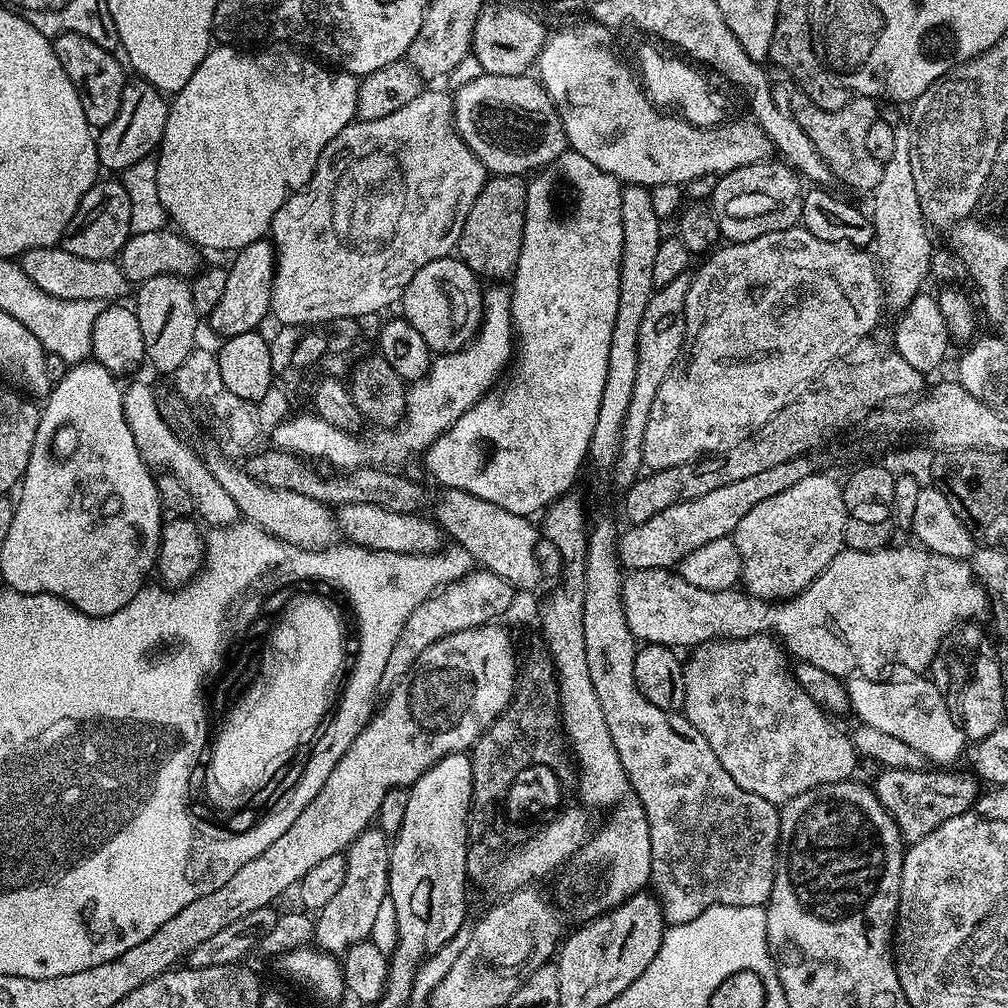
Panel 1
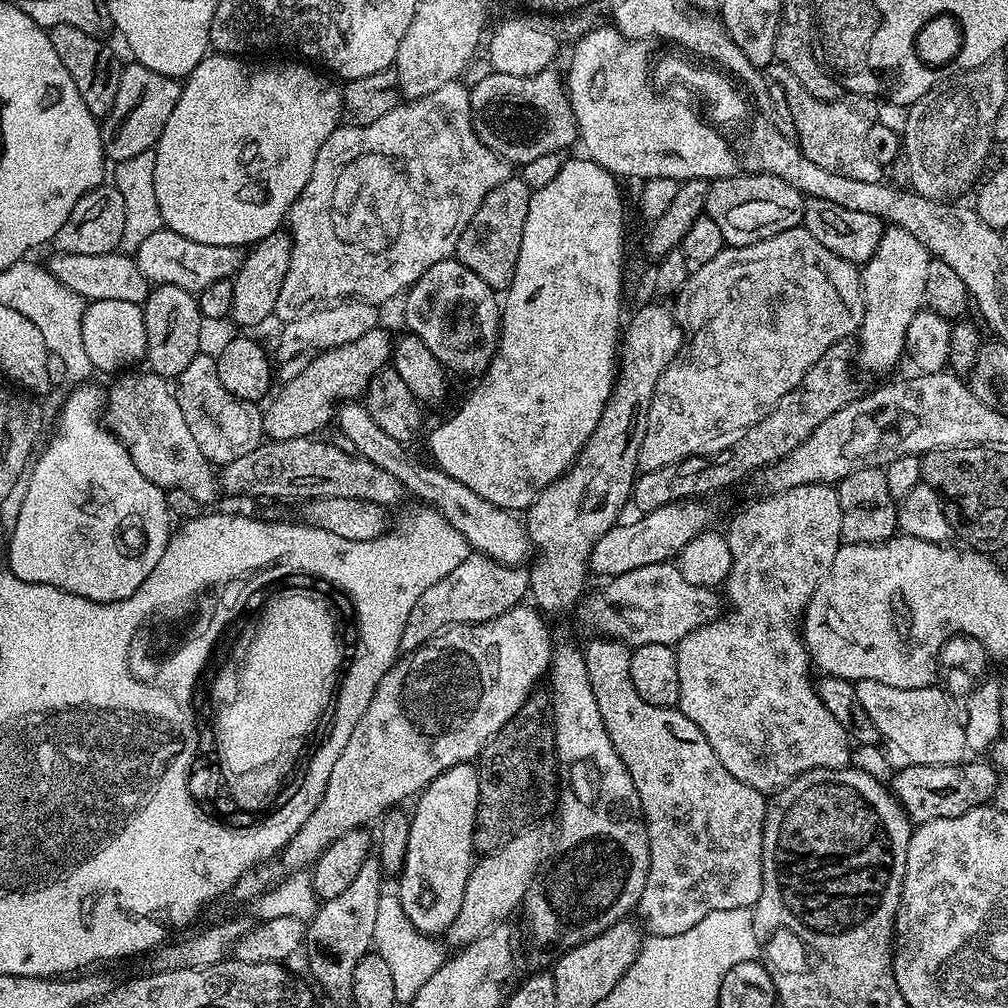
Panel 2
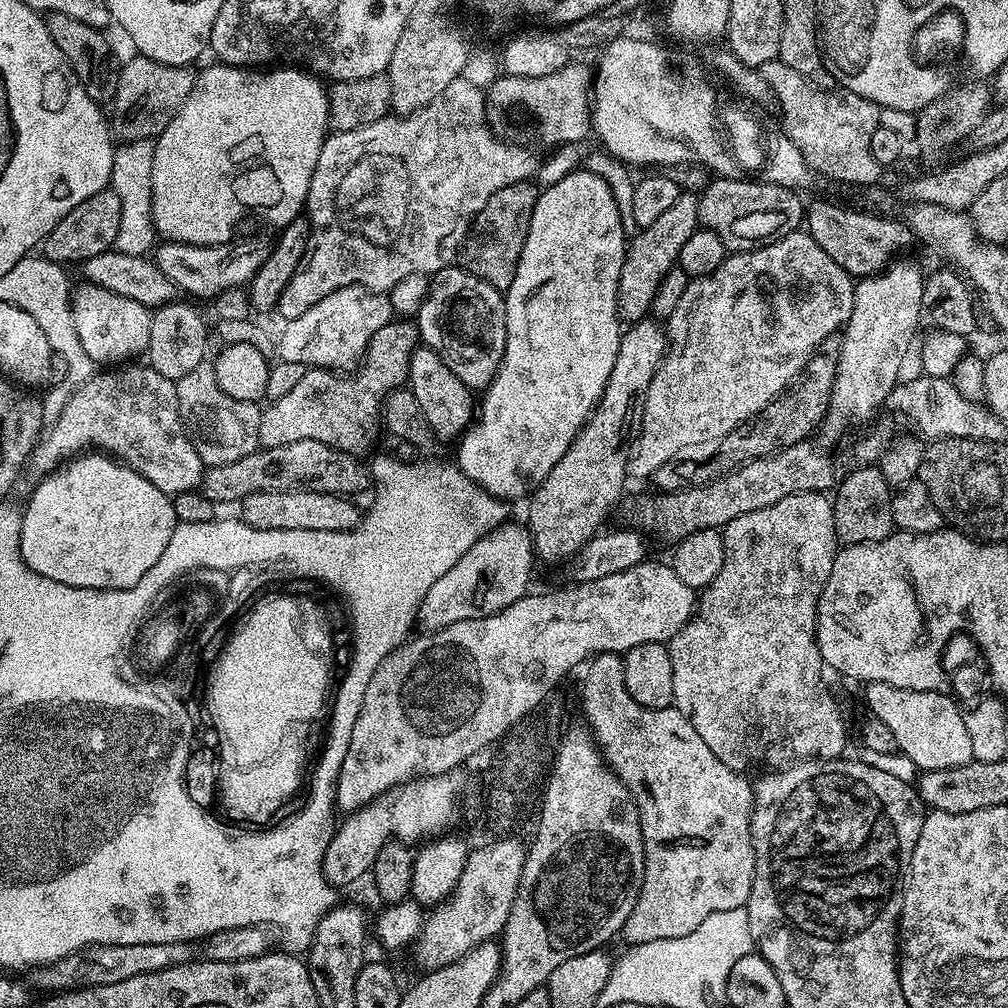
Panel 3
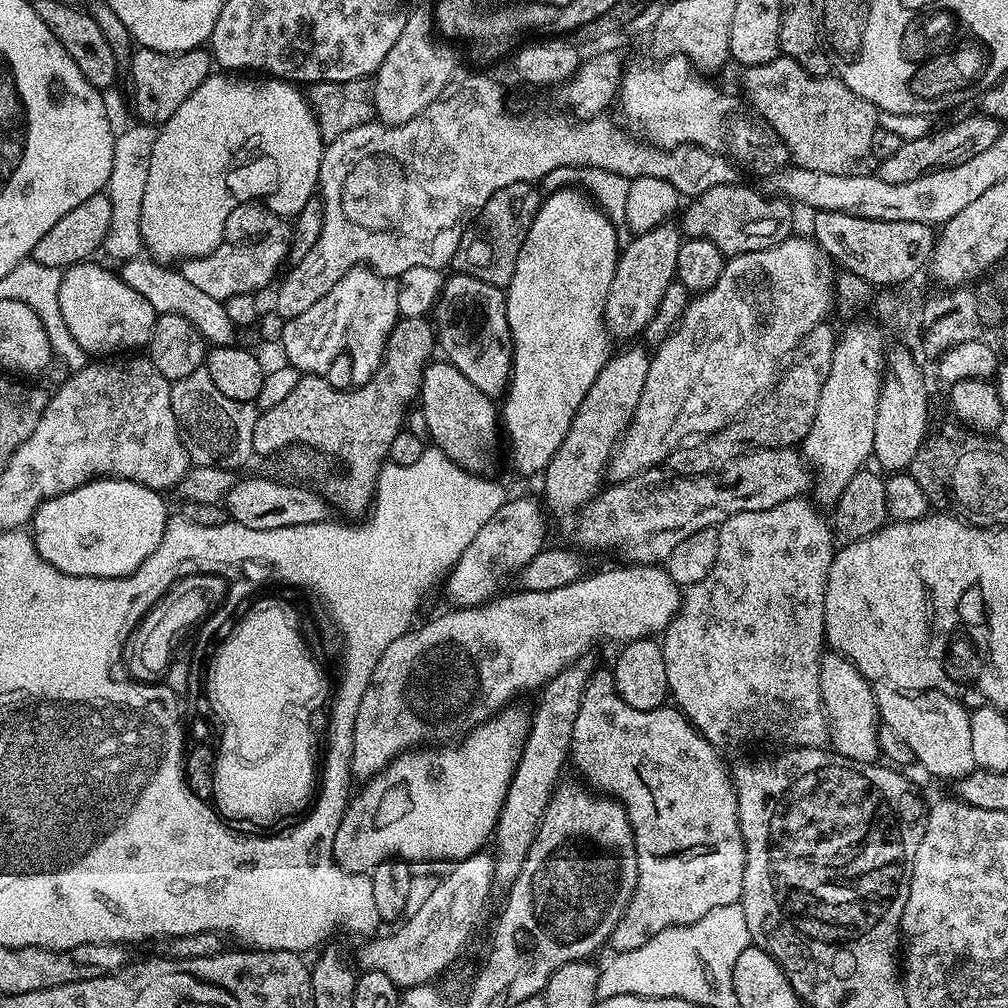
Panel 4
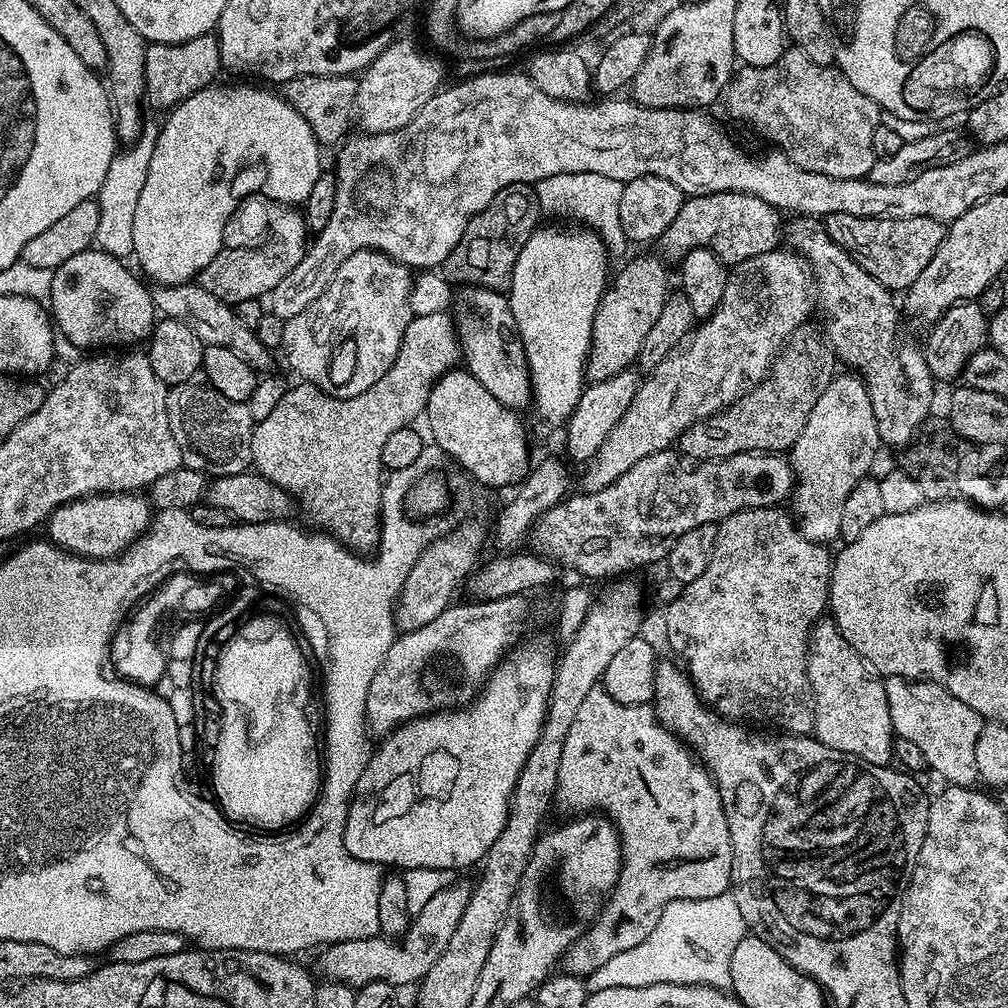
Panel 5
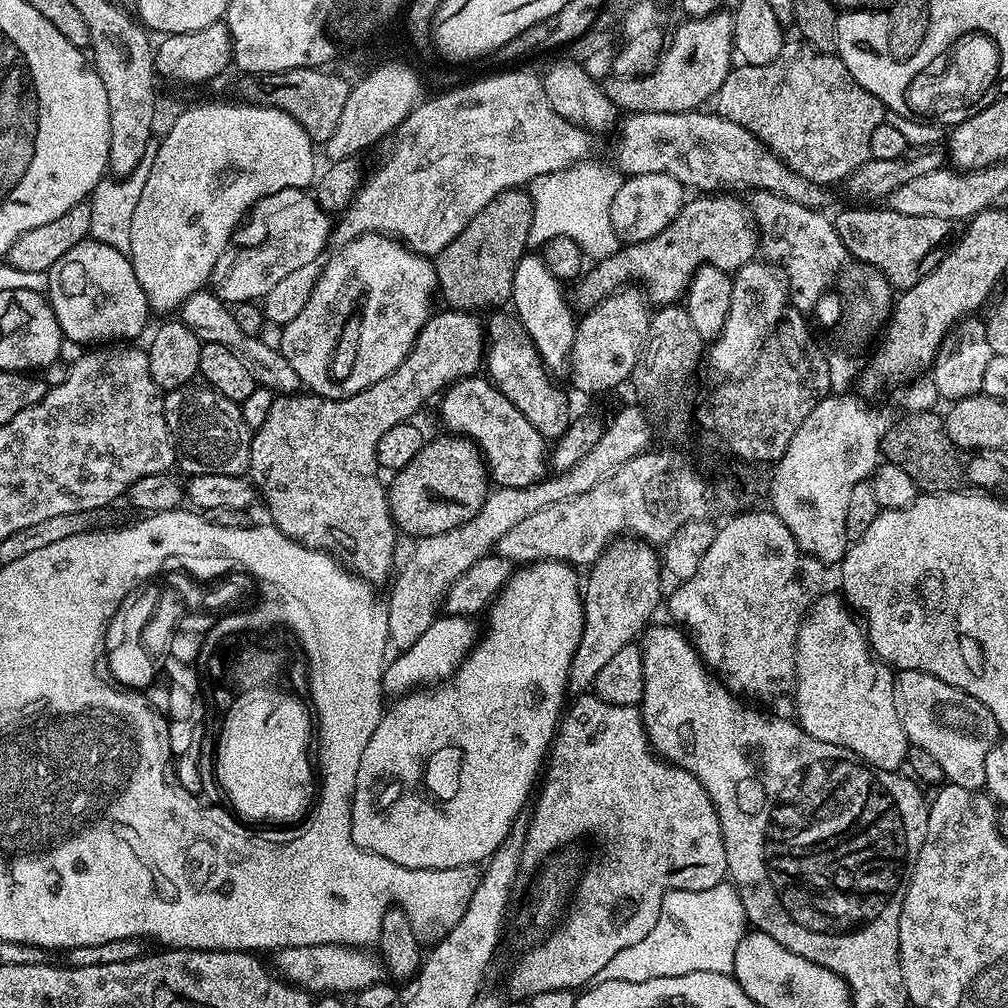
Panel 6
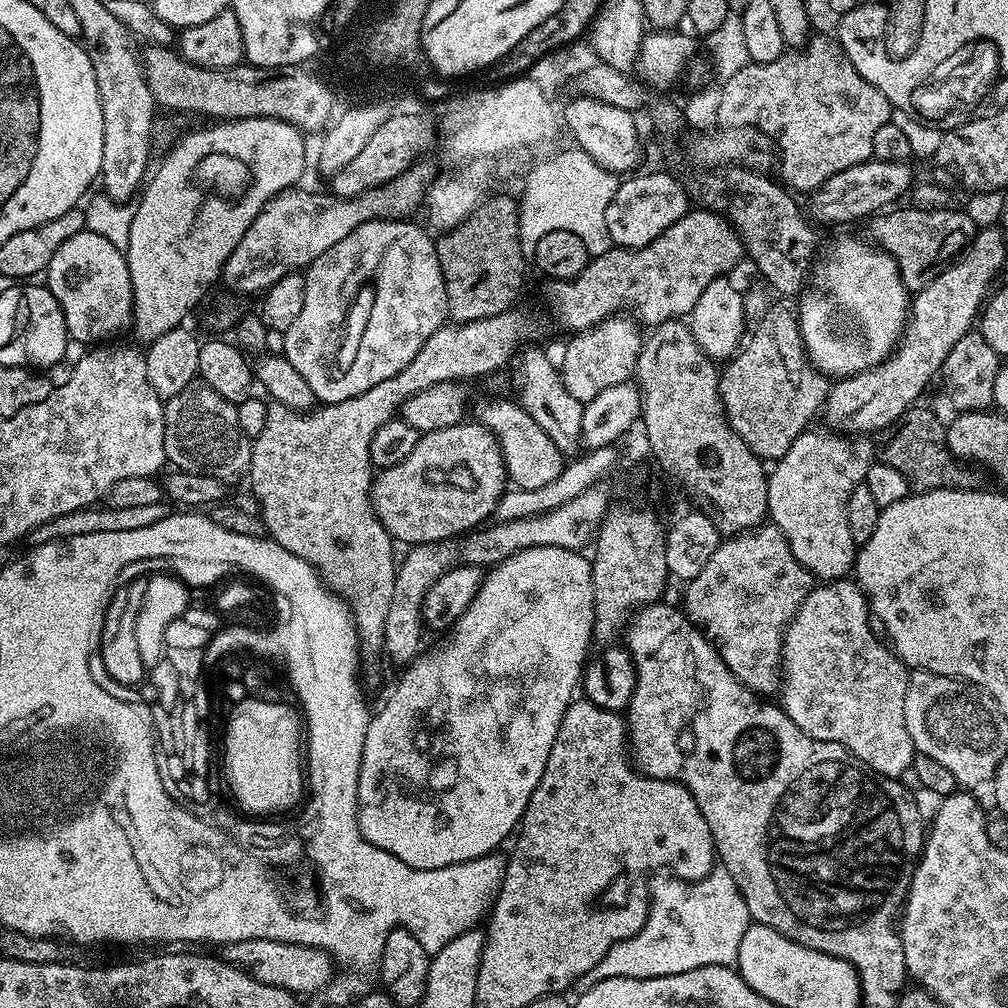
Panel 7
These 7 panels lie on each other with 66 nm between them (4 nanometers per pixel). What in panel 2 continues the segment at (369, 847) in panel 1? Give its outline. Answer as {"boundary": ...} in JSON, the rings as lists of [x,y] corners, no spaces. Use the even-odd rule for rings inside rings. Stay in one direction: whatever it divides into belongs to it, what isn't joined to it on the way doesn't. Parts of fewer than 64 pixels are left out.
{"boundary":[[[379,859],[364,860],[354,882],[350,882],[350,886],[346,886],[338,898],[323,901],[307,921],[308,968],[312,971],[313,978],[320,983],[319,991],[324,991],[336,1004],[347,1005],[351,1001],[354,966],[358,966],[367,952],[373,951],[374,922],[382,895],[380,880],[382,881],[382,873]]]}

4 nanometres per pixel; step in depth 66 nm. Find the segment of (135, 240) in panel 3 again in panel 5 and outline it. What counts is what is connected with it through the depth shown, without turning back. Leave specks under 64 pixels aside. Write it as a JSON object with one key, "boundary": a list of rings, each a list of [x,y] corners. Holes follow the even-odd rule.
{"boundary":[[[145,121],[143,130],[135,143],[117,151],[115,158],[106,170],[102,186],[99,188],[96,201],[99,206],[99,224],[95,235],[95,245],[118,259],[125,259],[133,253],[133,224],[135,207],[138,206],[139,195],[146,182],[150,168],[151,155],[154,154],[155,143],[160,133],[159,123]]]}

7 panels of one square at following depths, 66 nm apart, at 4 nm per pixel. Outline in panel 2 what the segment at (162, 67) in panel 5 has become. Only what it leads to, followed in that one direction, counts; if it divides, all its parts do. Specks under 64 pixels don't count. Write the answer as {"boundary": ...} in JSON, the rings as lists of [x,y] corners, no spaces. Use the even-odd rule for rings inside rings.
{"boundary":[[[135,62],[125,63],[118,82],[118,98],[114,98],[114,106],[102,120],[105,157],[119,162],[155,149],[166,122],[170,122],[170,114],[174,114],[174,106],[178,106],[181,87],[177,77],[154,74],[154,70]]]}

